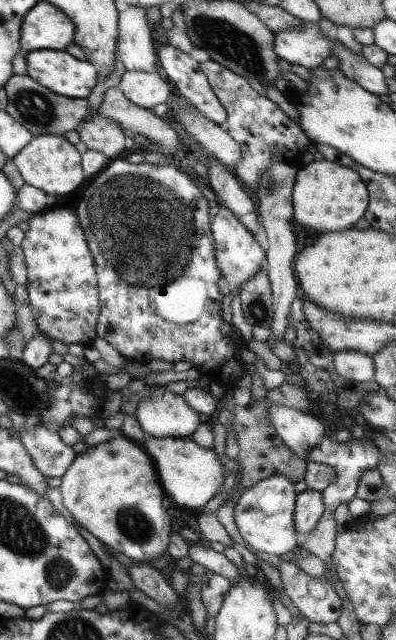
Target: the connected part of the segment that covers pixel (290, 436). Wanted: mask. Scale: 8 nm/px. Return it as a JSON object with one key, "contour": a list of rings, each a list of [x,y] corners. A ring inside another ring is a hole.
{"contour":[[[285,405],[270,406],[267,412],[280,440],[301,460],[308,460],[312,447],[325,437],[325,424],[306,412]]]}

